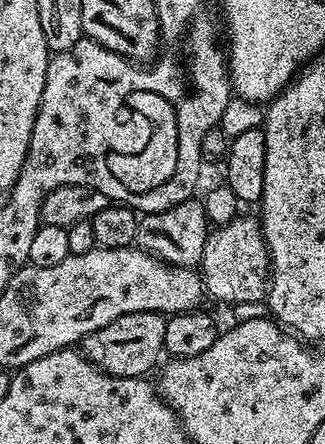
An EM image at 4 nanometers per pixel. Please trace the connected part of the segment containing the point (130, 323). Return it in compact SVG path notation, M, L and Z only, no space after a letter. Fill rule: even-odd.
M131 312L92 332L80 343L80 351L104 373L115 377L141 377L163 356L165 316L154 312Z

